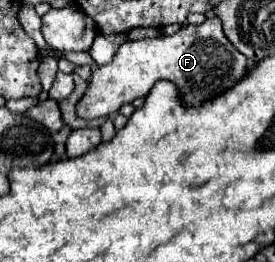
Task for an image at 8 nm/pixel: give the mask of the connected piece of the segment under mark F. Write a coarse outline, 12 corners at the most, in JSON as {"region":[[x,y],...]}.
{"region":[[217,17],[125,41],[93,69],[77,117],[171,81],[183,107],[219,97],[247,59]]}

